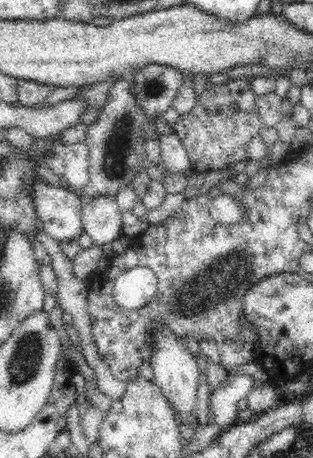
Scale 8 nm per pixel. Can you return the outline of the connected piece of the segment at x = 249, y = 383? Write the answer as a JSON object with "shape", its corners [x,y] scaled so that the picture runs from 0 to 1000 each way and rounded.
{"shape":[[[728,821],[706,834],[684,858],[671,858],[665,880],[668,897],[687,904],[690,930],[706,930],[706,939],[722,939],[735,930],[767,921],[760,915],[760,876],[786,871],[802,849],[818,841],[805,821]]]}

